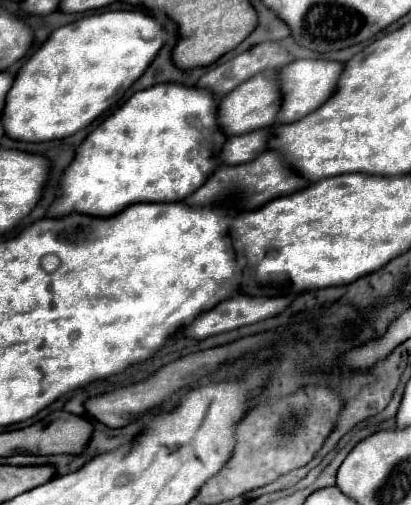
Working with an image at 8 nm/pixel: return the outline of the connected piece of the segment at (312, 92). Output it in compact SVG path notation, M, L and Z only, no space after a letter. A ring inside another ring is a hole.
M295 60L289 66L285 66L285 110L281 110L279 122L297 122L321 108L335 94L343 68L345 64L337 60Z

